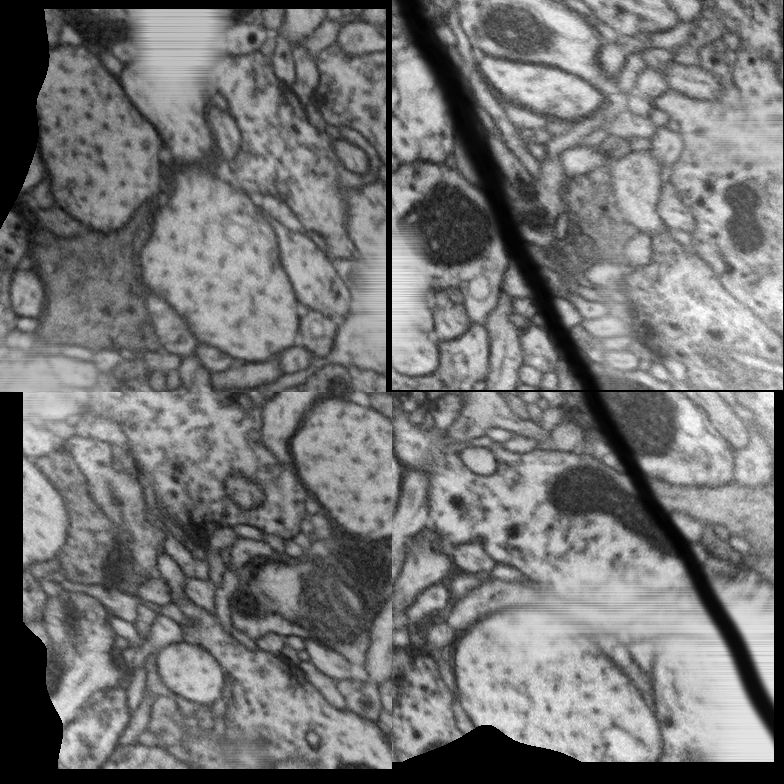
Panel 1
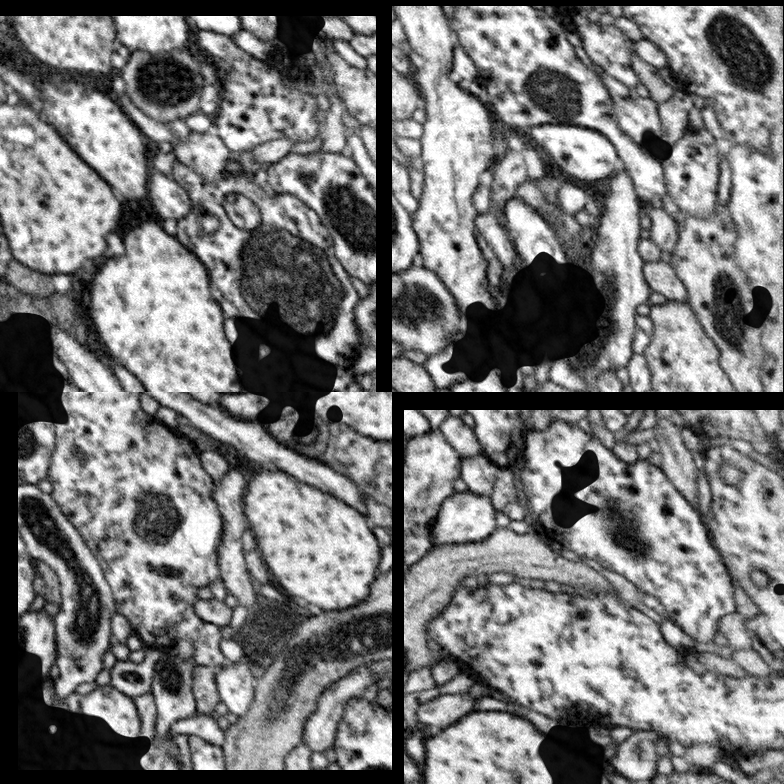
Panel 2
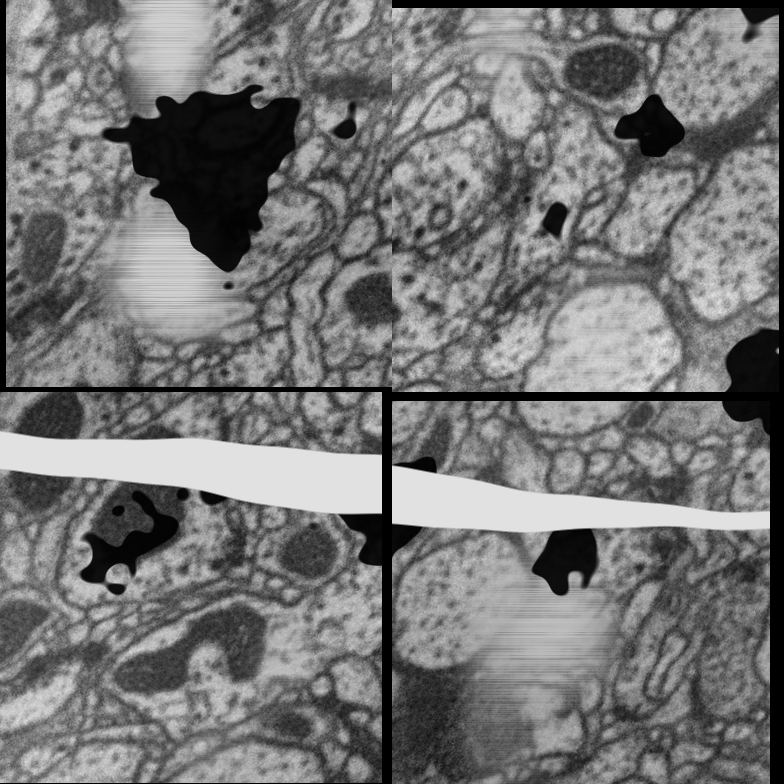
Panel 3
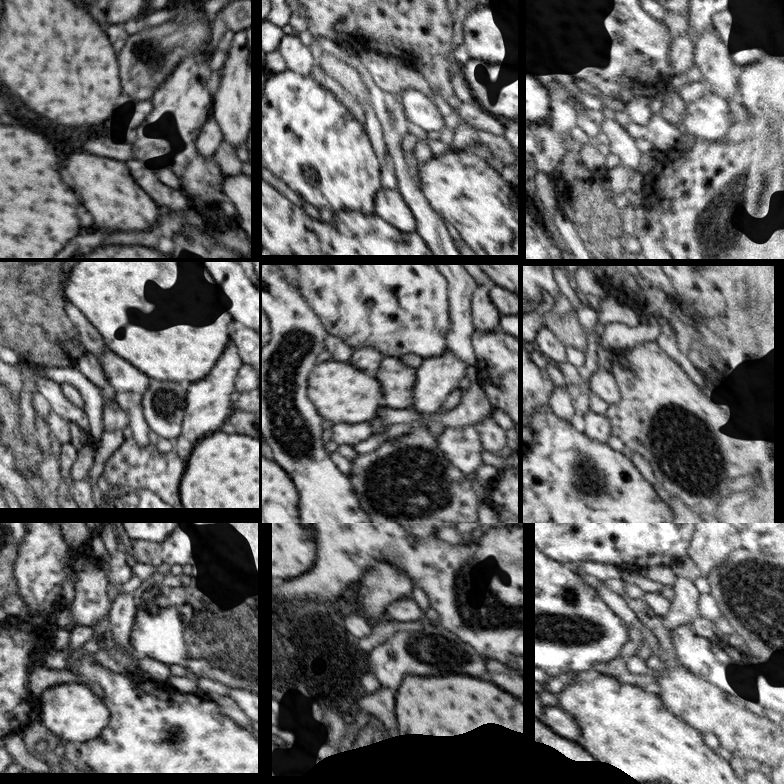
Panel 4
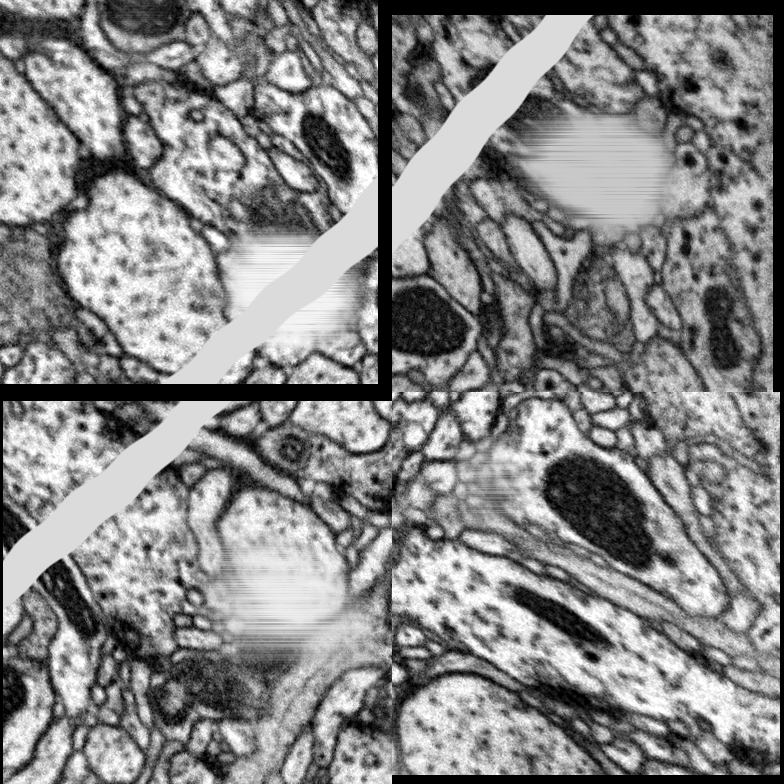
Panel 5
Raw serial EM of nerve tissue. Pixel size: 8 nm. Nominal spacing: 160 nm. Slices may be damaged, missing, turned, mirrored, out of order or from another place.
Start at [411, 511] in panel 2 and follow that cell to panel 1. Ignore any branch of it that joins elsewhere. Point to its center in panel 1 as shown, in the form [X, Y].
[463, 362]

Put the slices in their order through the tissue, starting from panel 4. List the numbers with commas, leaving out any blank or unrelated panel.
4, 3, 1, 5, 2

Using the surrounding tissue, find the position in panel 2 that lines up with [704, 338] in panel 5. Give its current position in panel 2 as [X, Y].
[715, 308]

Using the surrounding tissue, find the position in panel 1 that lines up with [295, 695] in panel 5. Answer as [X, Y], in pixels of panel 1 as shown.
[373, 609]

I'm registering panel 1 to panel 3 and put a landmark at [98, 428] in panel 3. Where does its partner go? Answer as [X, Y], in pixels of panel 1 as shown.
[667, 368]

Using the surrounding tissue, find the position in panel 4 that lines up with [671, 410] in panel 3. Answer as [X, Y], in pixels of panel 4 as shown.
[71, 338]

